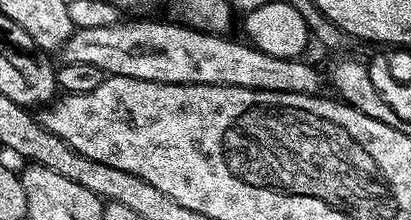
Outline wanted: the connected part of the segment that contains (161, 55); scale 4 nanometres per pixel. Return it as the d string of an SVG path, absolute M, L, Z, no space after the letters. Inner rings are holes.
M130 20L126 24L123 24L123 22L117 22L114 24L111 24L110 26L90 26L89 28L76 28L75 31L73 31L71 39L68 40L68 42L64 45L62 49L62 60L65 64L70 63L85 63L87 65L93 65L98 66L99 70L102 70L104 73L106 73L109 76L125 76L126 78L138 78L139 80L153 80L154 82L162 82L163 84L221 84L222 86L238 86L239 88L249 88L250 90L254 90L255 92L293 92L294 94L306 94L307 96L315 96L317 93L321 91L320 88L320 80L322 84L322 76L320 73L320 76L318 73L315 72L314 69L311 68L310 65L307 64L307 59L304 58L297 58L294 60L291 60L290 58L274 58L274 54L266 54L262 50L258 50L257 48L253 48L251 44L245 42L243 39L240 40L227 40L229 37L224 34L217 34L215 32L201 32L200 29L191 27L183 22L175 22L176 24L167 24L164 20Z

